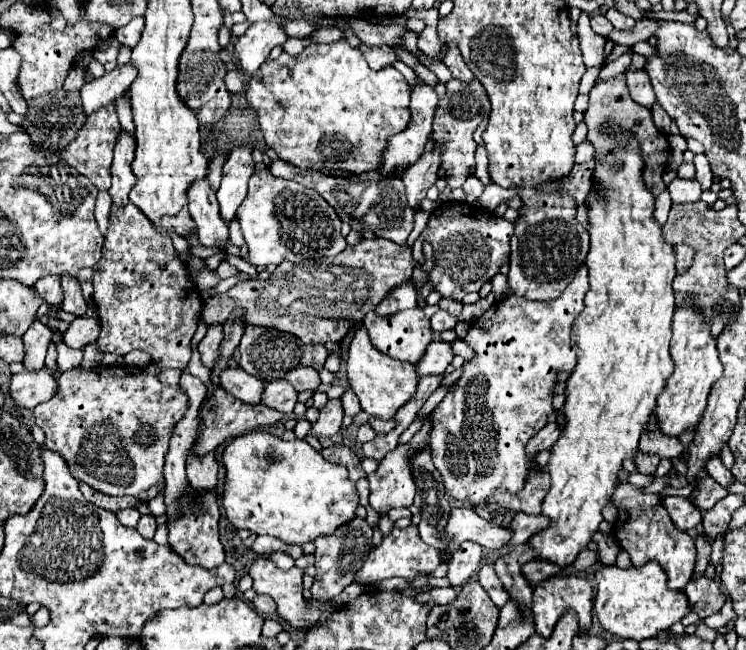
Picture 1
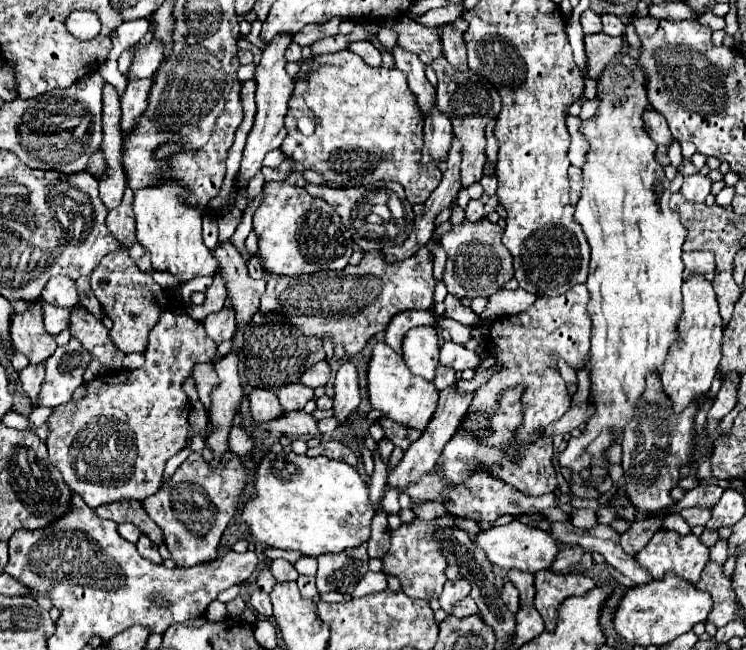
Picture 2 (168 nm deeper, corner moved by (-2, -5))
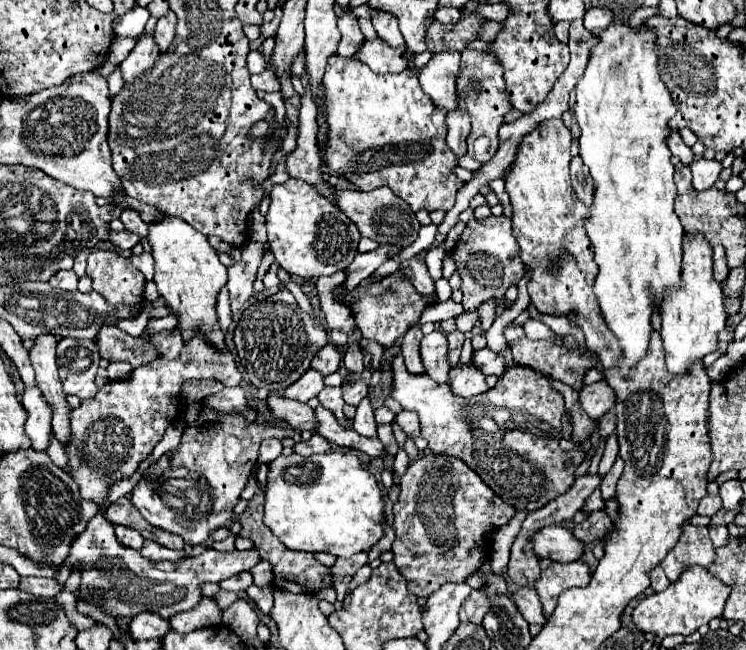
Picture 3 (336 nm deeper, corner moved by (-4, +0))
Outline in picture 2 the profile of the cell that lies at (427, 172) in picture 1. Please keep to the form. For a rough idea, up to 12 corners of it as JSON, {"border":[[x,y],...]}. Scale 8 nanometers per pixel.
{"border":[[432,106],[424,122],[422,162],[448,156],[454,132]]}

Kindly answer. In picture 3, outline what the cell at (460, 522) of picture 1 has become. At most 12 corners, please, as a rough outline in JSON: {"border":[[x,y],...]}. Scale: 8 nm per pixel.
{"border":[[562,525],[530,541],[538,559],[576,561],[584,545]]}

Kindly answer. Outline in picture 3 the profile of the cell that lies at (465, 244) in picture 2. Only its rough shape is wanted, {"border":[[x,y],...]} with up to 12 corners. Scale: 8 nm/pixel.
{"border":[[508,217],[466,223],[450,257],[466,311],[524,277]]}

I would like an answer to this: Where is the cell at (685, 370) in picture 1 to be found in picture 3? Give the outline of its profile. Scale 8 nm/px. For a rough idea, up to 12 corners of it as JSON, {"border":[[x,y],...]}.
{"border":[[684,239],[662,303],[666,367],[684,375],[726,327],[712,247]]}

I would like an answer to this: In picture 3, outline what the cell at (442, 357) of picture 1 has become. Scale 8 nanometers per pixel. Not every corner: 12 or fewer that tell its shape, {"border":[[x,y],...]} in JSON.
{"border":[[488,347],[474,351],[472,361],[484,375],[504,373],[504,357]]}

